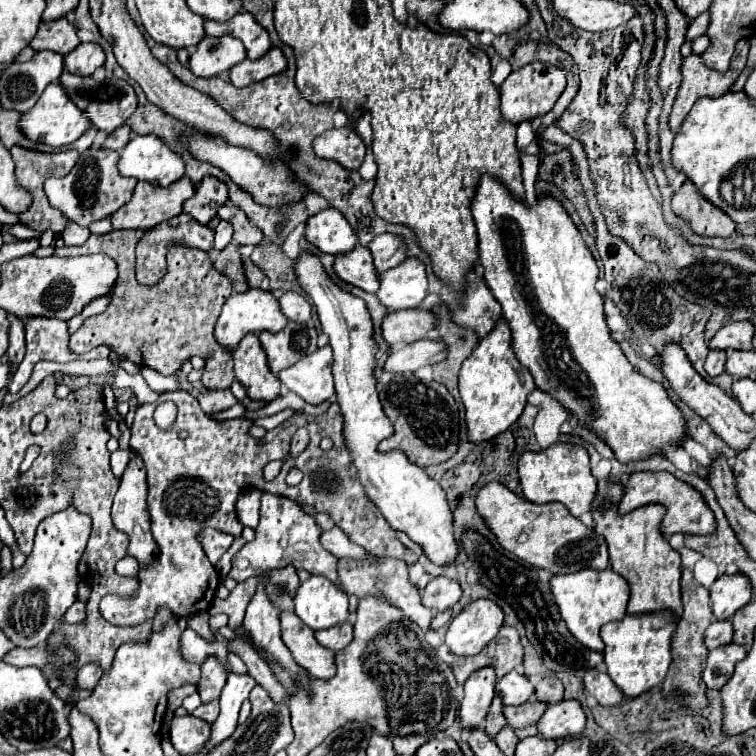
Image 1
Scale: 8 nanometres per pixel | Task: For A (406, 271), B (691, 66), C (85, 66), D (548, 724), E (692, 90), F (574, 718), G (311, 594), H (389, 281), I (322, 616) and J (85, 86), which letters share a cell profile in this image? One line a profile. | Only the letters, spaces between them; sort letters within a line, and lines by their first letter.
A H
B E
C
D F
G I
J

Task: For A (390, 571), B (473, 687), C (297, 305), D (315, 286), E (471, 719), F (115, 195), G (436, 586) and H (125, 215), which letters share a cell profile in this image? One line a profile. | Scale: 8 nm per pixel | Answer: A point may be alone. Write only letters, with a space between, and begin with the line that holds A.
A
B E
C
D
F
G
H

